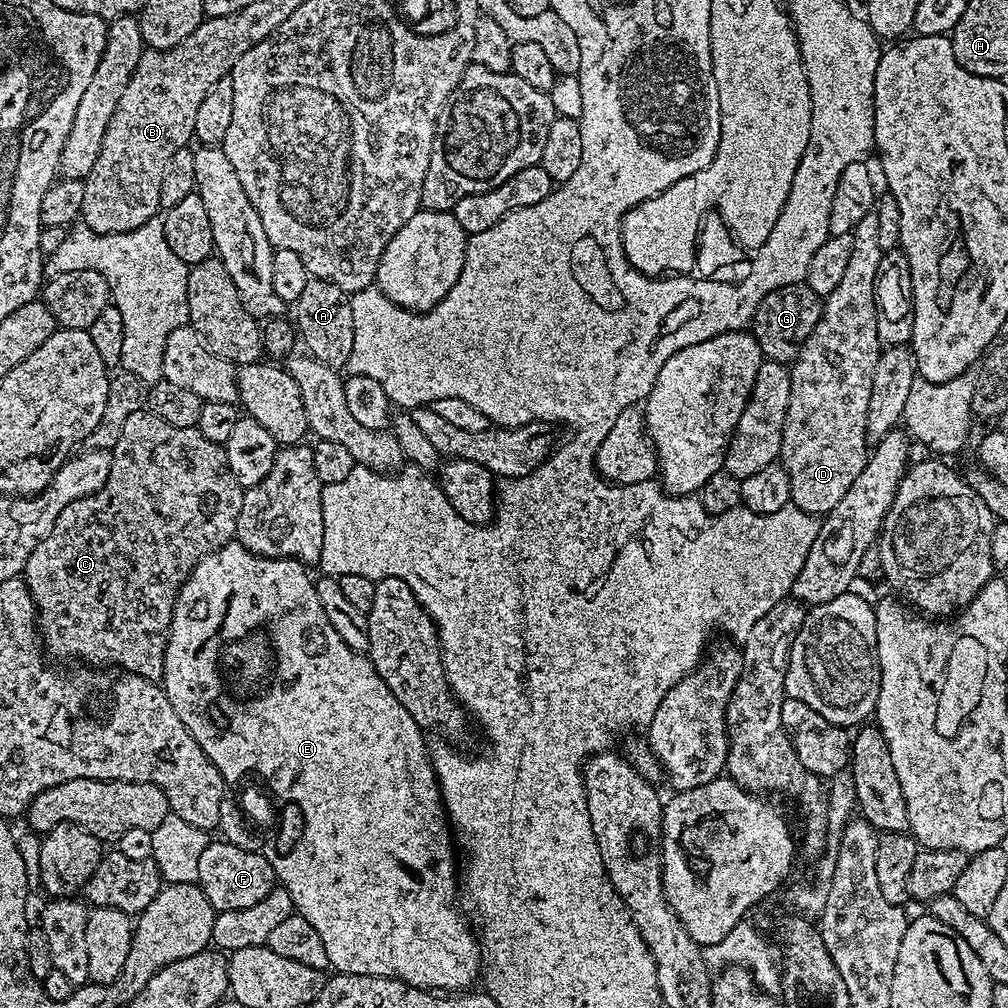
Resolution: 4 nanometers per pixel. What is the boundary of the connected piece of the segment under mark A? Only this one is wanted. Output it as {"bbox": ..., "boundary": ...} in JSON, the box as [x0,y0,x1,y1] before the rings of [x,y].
{"bbox":[292,277,353,369],"boundary":[[[309,277],[292,312],[301,345],[306,346],[305,351],[324,365],[343,369],[353,349],[353,308],[349,295],[333,283]]]}

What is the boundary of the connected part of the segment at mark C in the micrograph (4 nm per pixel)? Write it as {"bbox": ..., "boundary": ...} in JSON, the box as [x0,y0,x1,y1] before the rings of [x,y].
{"bbox":[22,410,245,681],"boundary":[[[141,410],[130,414],[126,418],[126,426],[122,426],[122,434],[117,444],[110,449],[112,465],[110,478],[102,486],[102,490],[91,492],[89,496],[78,498],[58,514],[50,534],[38,542],[38,546],[30,554],[26,562],[22,579],[28,586],[36,605],[38,617],[38,632],[42,637],[42,644],[49,653],[56,656],[77,656],[77,661],[87,662],[92,666],[115,666],[125,672],[133,672],[147,680],[159,681],[164,675],[164,659],[168,645],[168,632],[172,629],[172,611],[180,593],[180,587],[188,580],[188,576],[198,566],[202,558],[206,558],[214,550],[226,546],[236,535],[238,514],[242,510],[242,498],[245,489],[240,487],[234,474],[228,468],[228,459],[223,447],[210,438],[202,438],[197,428],[175,428],[170,422],[162,422],[151,410]]]}

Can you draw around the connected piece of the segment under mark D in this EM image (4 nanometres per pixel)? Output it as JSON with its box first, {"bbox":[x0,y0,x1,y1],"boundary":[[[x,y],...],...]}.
{"bbox":[780,214,882,517],"boundary":[[[869,214],[853,228],[853,254],[846,266],[842,280],[823,301],[824,312],[812,333],[804,339],[800,353],[791,365],[792,389],[780,435],[780,458],[790,478],[791,507],[823,517],[850,490],[854,478],[862,474],[870,455],[870,439],[867,432],[867,407],[869,405],[871,375],[878,363],[882,345],[878,338],[875,317],[874,282],[878,274],[878,262],[882,251],[882,238],[878,234],[881,217]]]}

